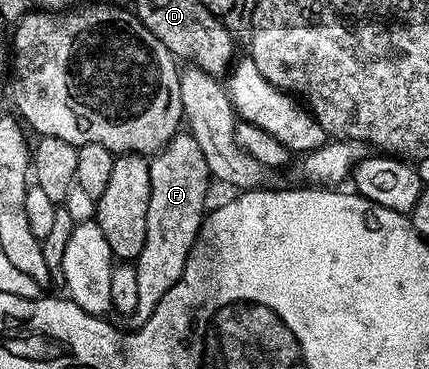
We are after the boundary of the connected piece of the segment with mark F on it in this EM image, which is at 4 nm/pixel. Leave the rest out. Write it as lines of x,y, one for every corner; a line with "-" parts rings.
178,131
164,148
149,160
151,202
147,206
147,238
141,255
135,261
139,298
136,311
152,312
161,296
181,279
189,252
207,215
205,195
209,192
211,175
198,142
188,131

